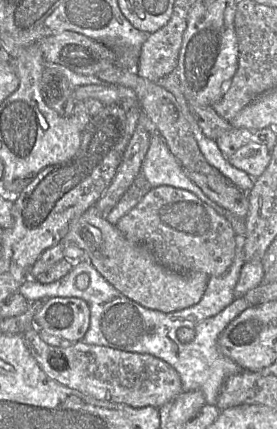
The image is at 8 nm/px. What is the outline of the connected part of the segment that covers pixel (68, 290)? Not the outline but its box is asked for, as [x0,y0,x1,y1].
[17,235,253,405]

